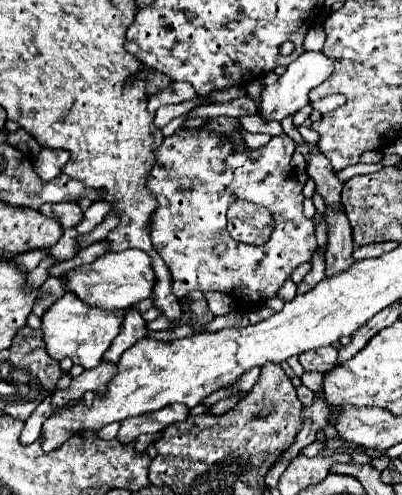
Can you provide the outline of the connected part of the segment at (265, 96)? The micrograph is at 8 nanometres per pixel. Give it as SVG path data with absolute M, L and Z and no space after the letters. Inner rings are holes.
M304 52L300 58L296 58L294 62L288 64L288 70L278 78L278 82L270 84L270 86L262 86L260 92L260 106L258 106L258 114L262 116L262 120L270 122L270 120L282 120L286 116L296 114L300 108L304 108L306 104L310 104L308 94L314 86L322 84L330 74L332 74L332 62L330 58L326 58L322 52Z

